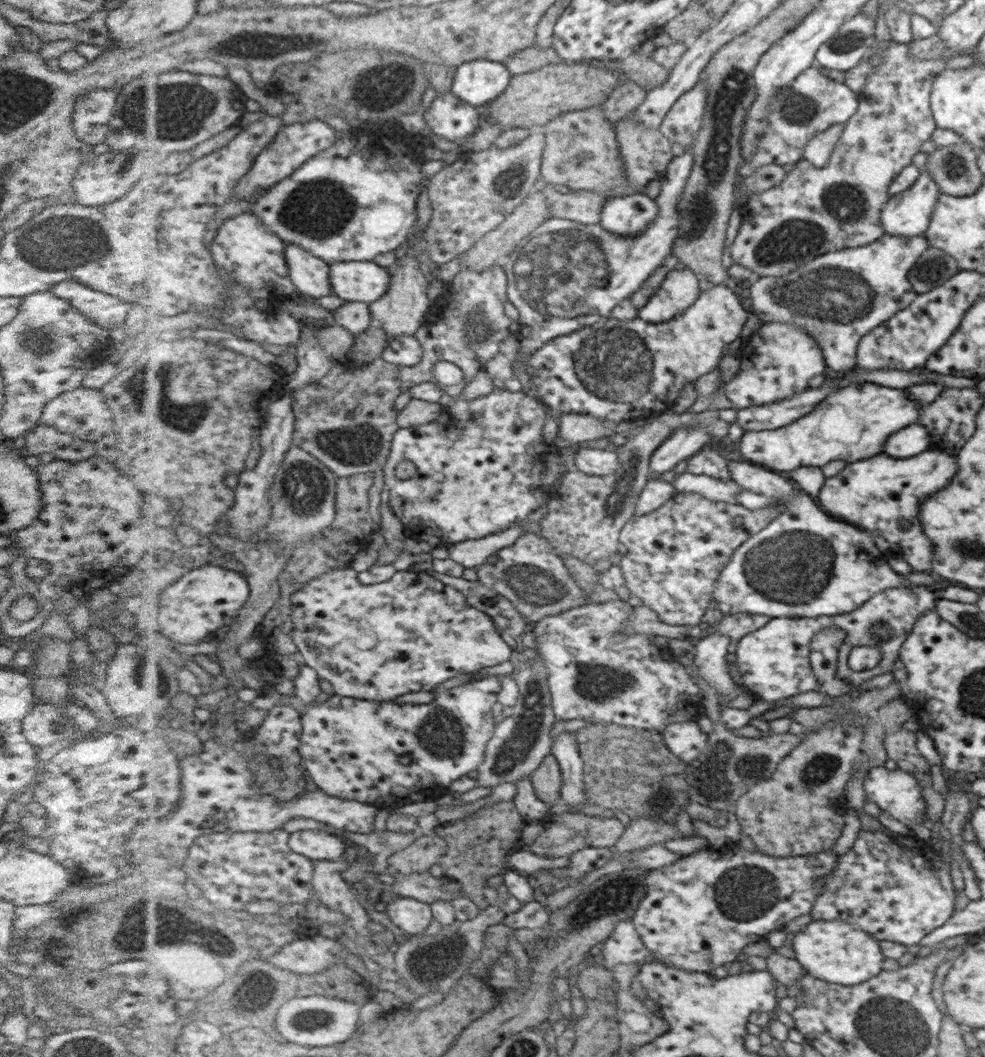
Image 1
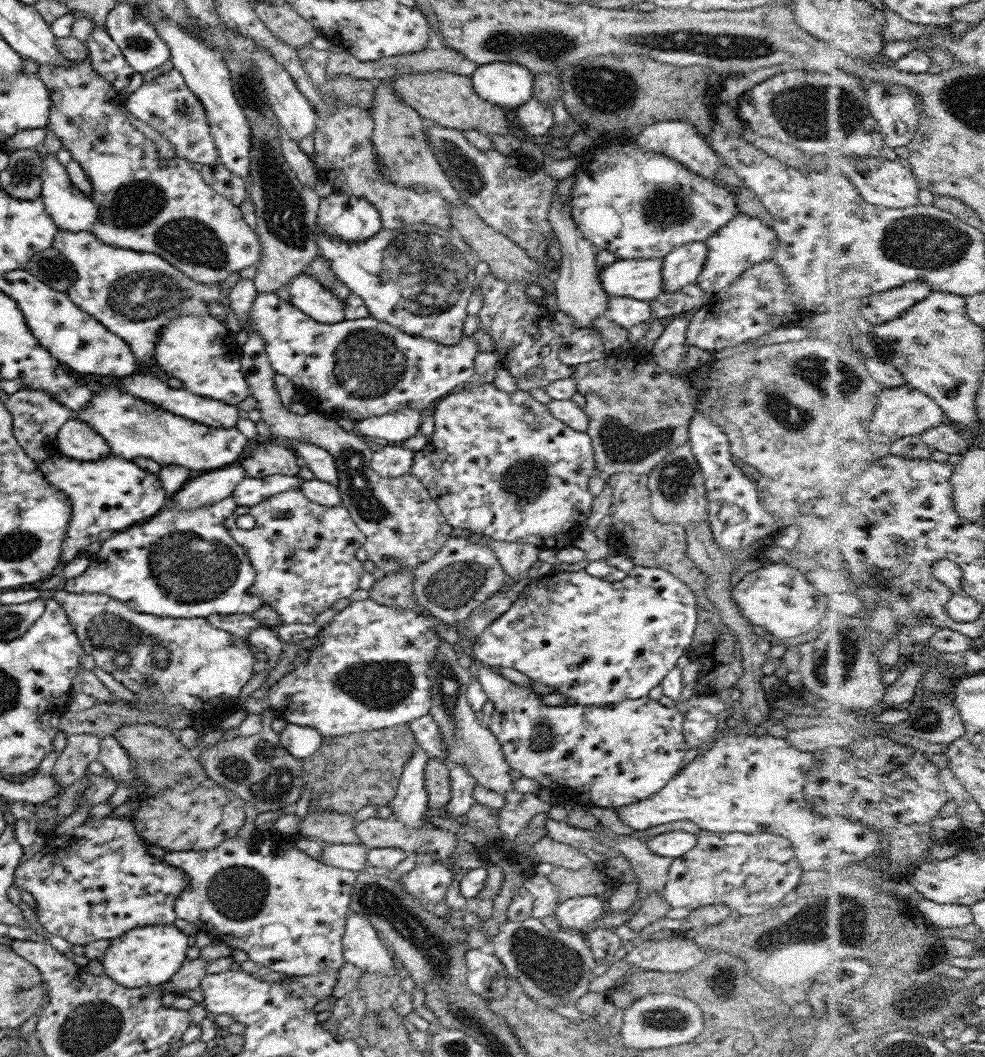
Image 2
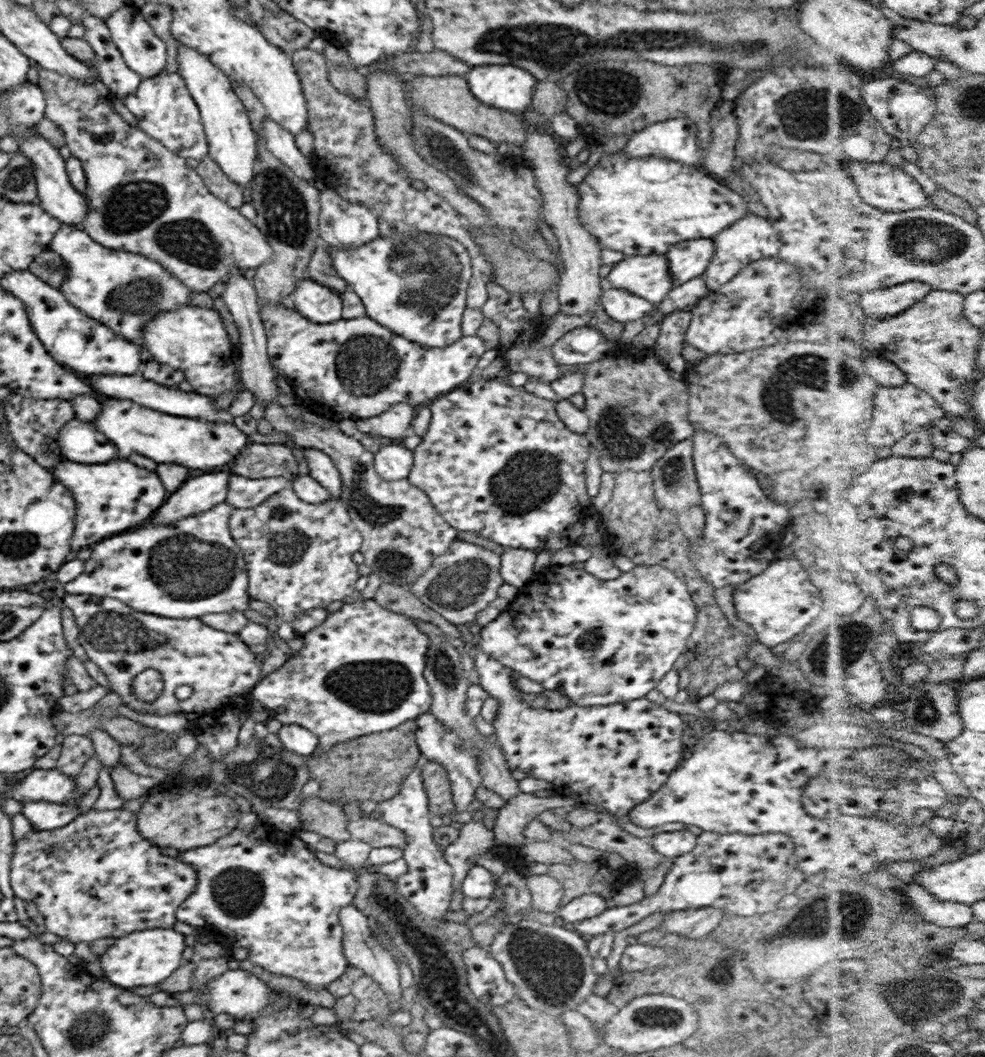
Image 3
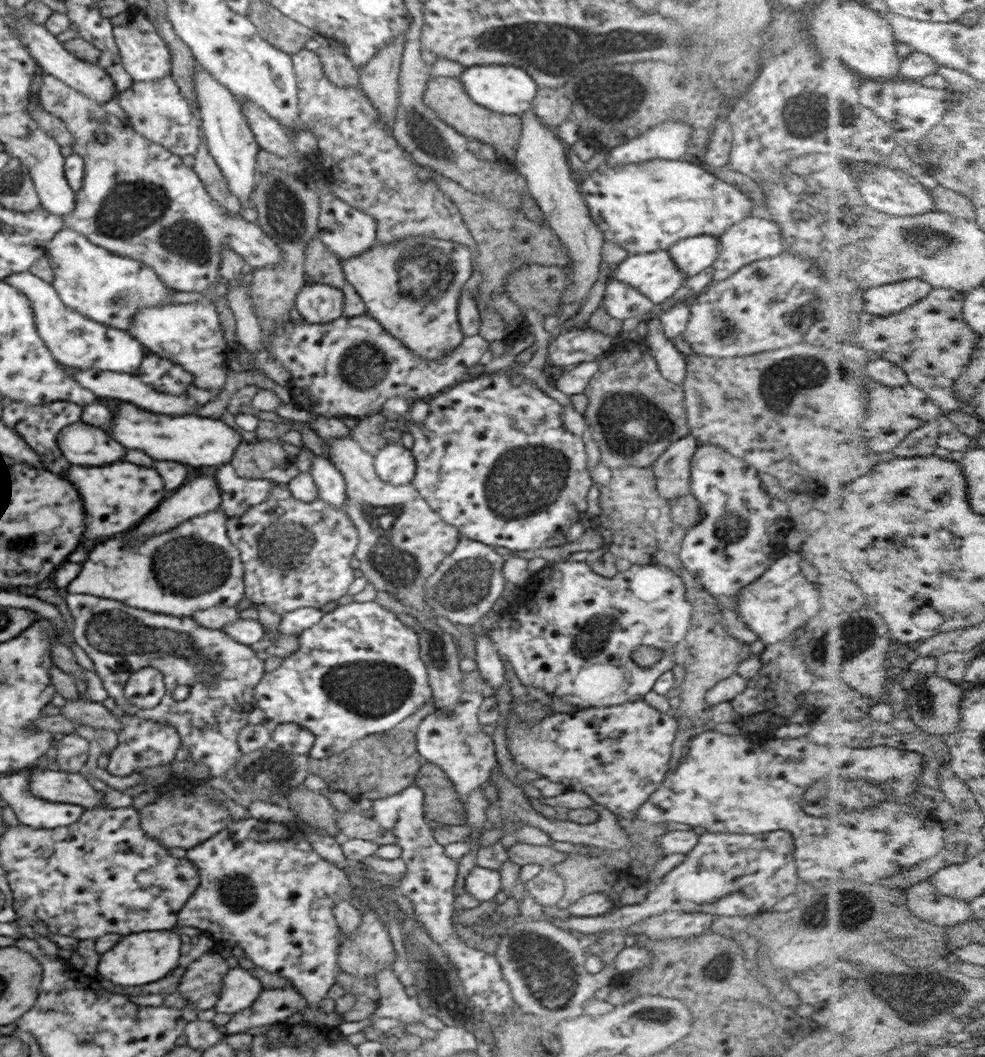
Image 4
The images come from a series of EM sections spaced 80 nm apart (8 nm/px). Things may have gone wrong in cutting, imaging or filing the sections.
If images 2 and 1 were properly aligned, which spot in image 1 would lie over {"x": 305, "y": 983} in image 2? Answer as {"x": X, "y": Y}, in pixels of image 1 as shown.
{"x": 679, "y": 983}

